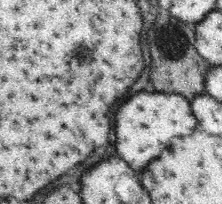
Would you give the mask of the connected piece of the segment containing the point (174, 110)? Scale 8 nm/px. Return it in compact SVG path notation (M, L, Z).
M138 92L126 100L114 118L116 150L122 160L126 160L134 170L142 170L158 152L168 144L172 136L188 136L196 128L196 118L190 108L190 100L185 96L170 94L148 94Z

